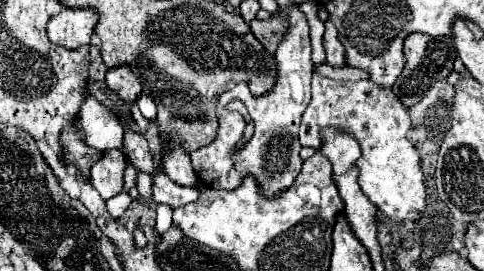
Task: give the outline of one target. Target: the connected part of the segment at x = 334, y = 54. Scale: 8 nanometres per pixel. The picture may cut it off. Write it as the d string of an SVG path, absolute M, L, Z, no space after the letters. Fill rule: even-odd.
M326 21L326 33L322 37L322 45L324 45L324 51L326 51L326 61L334 67L342 67L344 65L344 47L338 41L336 27L330 21Z

